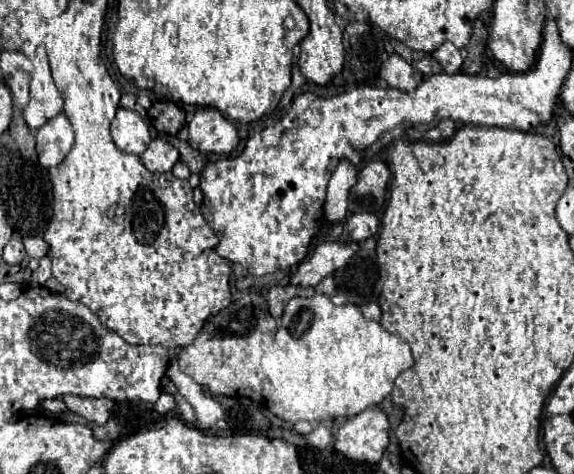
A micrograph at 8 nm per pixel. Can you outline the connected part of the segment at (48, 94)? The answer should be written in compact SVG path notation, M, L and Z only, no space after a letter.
M38 48L32 58L34 70L30 74L30 104L22 110L28 128L36 130L62 112L62 98L50 78L50 66L44 52Z

